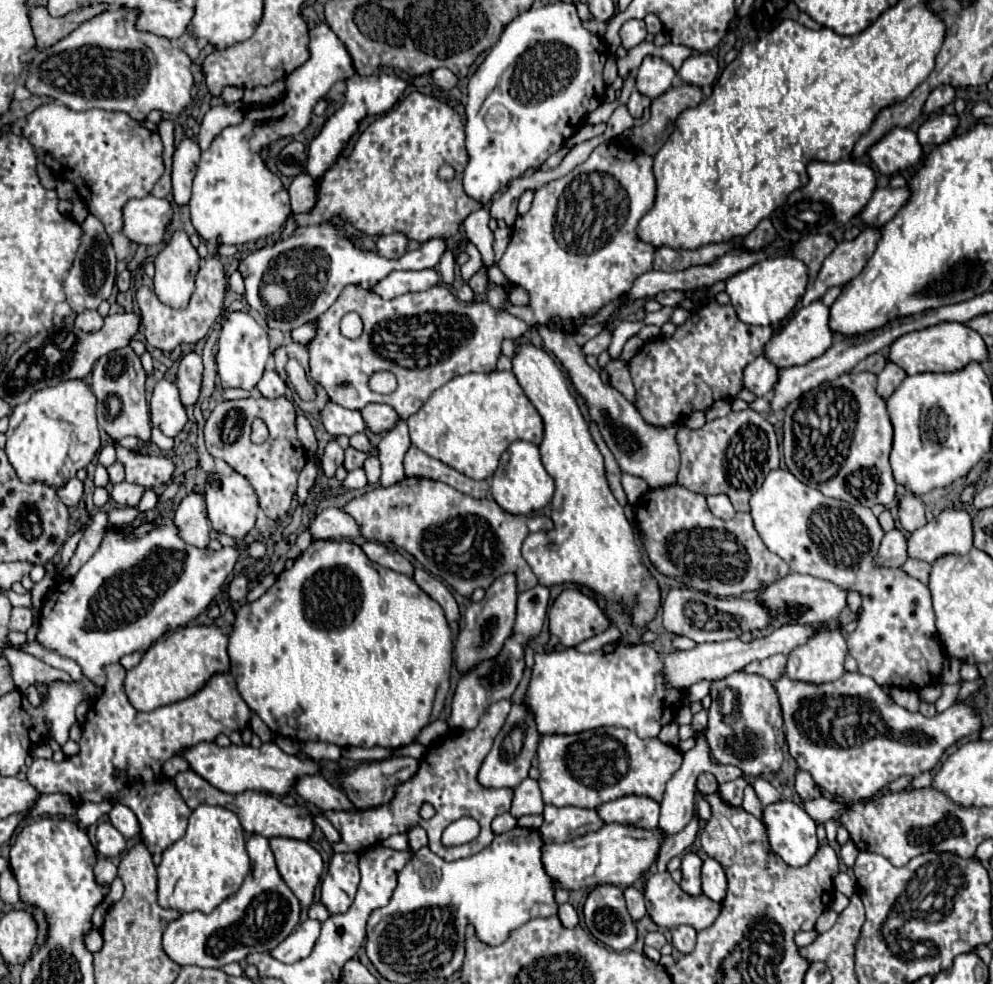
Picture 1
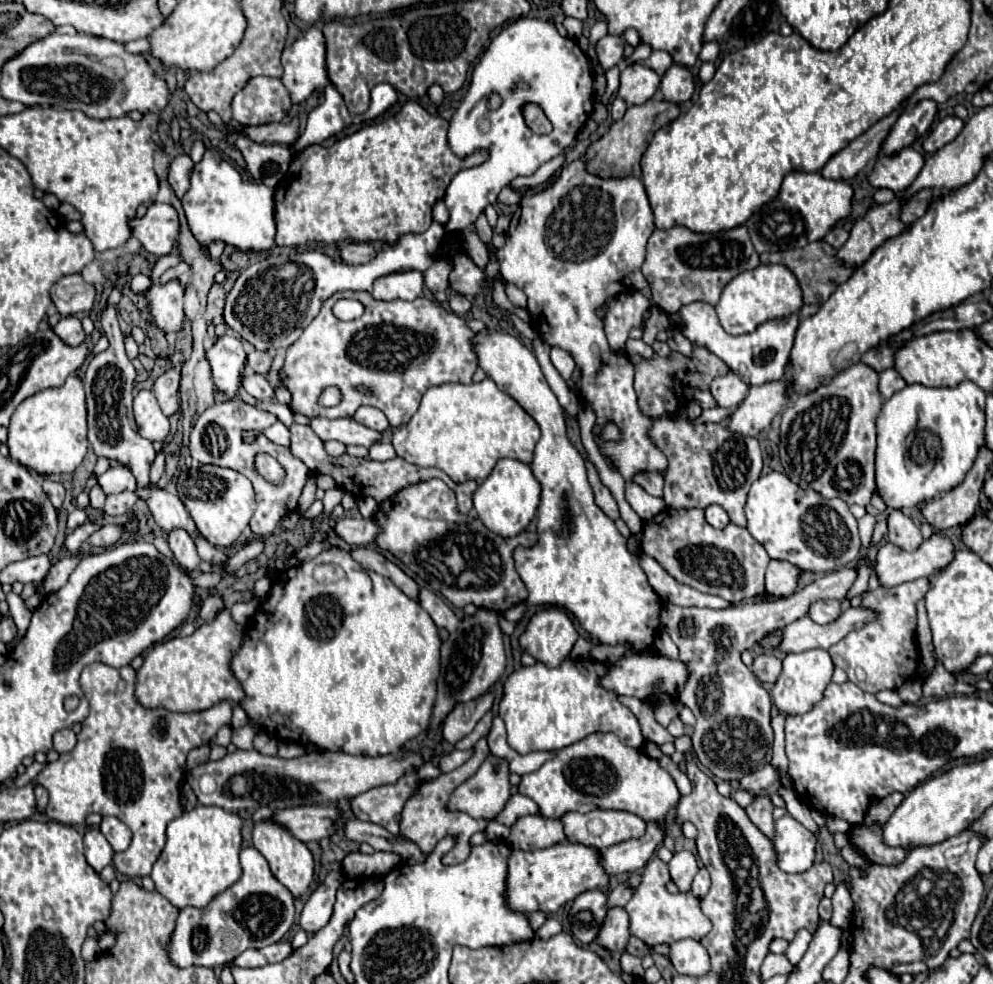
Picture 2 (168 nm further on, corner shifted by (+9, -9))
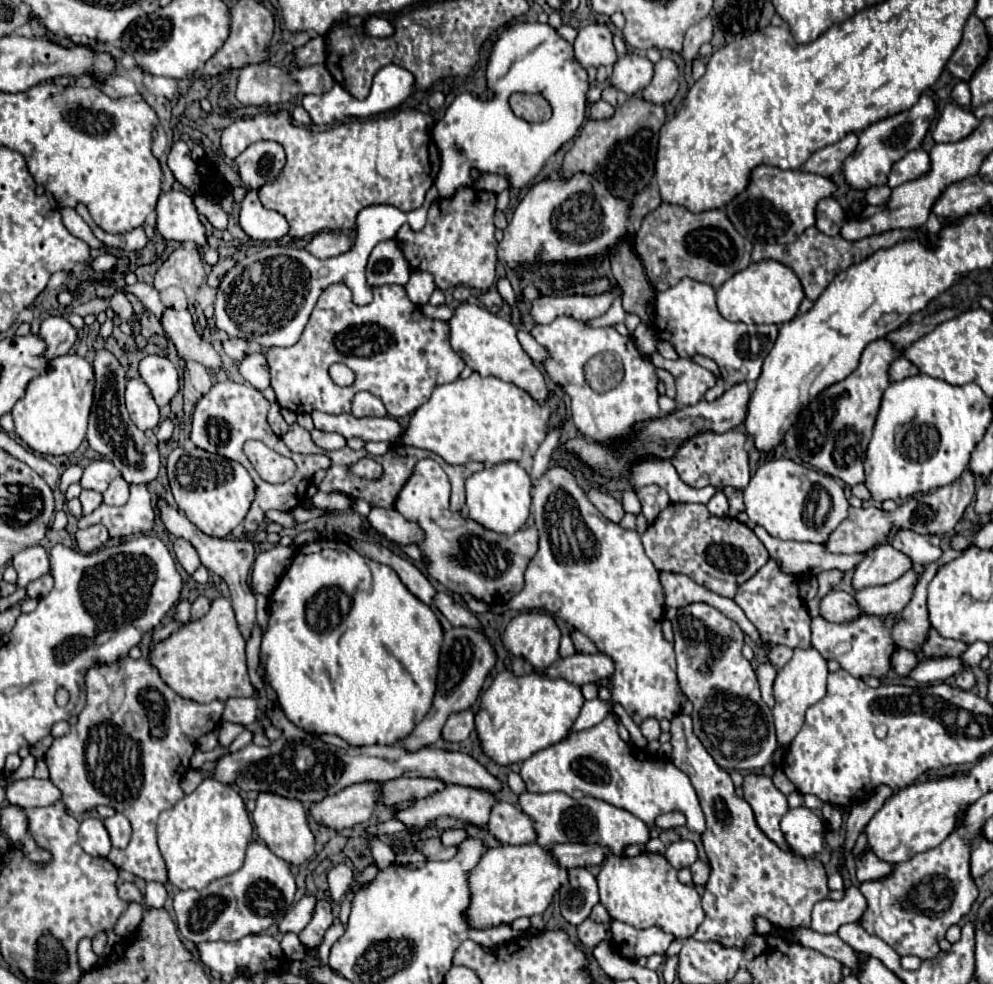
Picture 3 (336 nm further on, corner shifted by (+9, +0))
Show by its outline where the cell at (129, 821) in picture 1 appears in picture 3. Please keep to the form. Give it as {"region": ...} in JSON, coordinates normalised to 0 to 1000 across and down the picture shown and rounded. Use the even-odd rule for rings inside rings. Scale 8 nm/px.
{"region":[[[116,827],[112,831],[106,831],[106,841],[108,841],[116,862],[126,862],[130,858],[130,854],[132,854],[132,837],[124,827]]]}

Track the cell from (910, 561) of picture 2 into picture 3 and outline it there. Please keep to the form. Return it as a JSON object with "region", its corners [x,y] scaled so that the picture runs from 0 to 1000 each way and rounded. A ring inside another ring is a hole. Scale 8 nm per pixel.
{"region":[[[885,553],[861,577],[857,596],[861,602],[875,596],[889,596],[907,587],[915,577],[917,569],[911,563],[903,561],[897,553]]]}

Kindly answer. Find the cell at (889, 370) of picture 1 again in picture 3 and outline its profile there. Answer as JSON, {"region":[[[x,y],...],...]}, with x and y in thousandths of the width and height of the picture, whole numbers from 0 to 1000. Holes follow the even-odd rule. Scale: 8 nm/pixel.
{"region":[[[903,364],[899,370],[897,370],[897,374],[895,374],[895,384],[897,384],[897,388],[901,388],[901,386],[909,386],[909,384],[913,384],[913,382],[921,382],[921,380],[925,380],[925,374],[923,372],[919,372],[913,364]]]}

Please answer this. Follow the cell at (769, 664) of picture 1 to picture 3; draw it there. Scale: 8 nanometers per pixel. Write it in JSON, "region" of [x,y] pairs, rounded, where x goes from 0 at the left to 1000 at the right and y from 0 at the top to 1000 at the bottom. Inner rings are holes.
{"region":[[[778,657],[778,659],[772,663],[772,671],[774,671],[776,675],[780,675],[782,679],[791,677],[797,667],[799,667],[799,661],[797,661],[795,657]]]}

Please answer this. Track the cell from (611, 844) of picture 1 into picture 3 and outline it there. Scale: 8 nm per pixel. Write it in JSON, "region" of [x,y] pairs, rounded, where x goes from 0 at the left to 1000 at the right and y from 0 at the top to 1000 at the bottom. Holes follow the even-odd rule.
{"region":[[[535,856],[529,860],[501,860],[484,870],[484,876],[472,886],[474,919],[468,935],[474,943],[496,943],[515,939],[525,931],[547,929],[555,919],[555,911],[571,896],[571,884],[555,876],[549,862]]]}

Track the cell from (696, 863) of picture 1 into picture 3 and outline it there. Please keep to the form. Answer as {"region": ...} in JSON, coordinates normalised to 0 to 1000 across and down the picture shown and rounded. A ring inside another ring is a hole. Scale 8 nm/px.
{"region":[[[684,854],[684,856],[678,856],[678,858],[672,862],[670,872],[674,874],[674,878],[676,878],[680,884],[694,882],[694,880],[702,874],[700,858],[698,858],[696,854]]]}

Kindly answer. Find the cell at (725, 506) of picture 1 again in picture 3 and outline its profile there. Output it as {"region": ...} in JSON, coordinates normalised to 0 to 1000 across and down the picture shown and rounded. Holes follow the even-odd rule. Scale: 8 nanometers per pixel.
{"region":[[[722,500],[722,502],[720,502],[716,508],[714,508],[712,516],[714,516],[714,520],[716,520],[718,524],[724,524],[724,526],[732,524],[732,520],[734,520],[734,512],[732,512],[732,506],[730,506],[730,502]]]}

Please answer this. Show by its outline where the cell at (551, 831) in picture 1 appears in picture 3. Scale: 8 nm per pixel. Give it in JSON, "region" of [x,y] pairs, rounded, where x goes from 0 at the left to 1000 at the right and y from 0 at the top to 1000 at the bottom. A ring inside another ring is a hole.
{"region":[[[511,815],[496,817],[490,843],[505,858],[533,858],[539,854],[537,833]]]}

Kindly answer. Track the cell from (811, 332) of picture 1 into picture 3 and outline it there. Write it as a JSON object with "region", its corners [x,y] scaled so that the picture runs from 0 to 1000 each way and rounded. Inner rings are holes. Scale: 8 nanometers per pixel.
{"region":[[[686,283],[682,291],[662,297],[660,325],[656,331],[664,346],[670,346],[680,354],[684,364],[700,364],[702,360],[716,364],[724,372],[728,386],[736,390],[744,388],[758,390],[766,380],[766,370],[770,362],[776,358],[780,350],[784,333],[780,329],[734,327],[724,319],[718,307],[720,307],[720,295],[714,289],[696,283]]]}

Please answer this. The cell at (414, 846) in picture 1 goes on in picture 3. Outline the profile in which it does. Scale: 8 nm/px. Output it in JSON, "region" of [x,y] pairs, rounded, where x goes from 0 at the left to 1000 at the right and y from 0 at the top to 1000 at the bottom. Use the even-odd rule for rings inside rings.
{"region":[[[398,791],[390,793],[384,801],[384,813],[392,819],[402,819],[412,813],[430,811],[440,803],[446,803],[448,797],[444,793],[434,791]]]}

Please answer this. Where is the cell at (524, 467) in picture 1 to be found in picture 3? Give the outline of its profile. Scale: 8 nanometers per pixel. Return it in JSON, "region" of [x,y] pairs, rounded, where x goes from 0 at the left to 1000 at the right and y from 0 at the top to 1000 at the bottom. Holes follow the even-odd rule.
{"region":[[[521,470],[490,474],[484,480],[474,482],[468,488],[468,502],[472,526],[490,539],[496,539],[501,543],[517,543],[531,530],[535,512],[535,486]]]}

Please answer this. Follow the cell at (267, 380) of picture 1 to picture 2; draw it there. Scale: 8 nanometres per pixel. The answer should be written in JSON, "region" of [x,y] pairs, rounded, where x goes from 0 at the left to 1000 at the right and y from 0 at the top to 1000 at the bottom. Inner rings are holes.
{"region":[[[251,379],[251,381],[247,381],[245,383],[245,395],[251,399],[251,401],[255,401],[257,405],[275,405],[275,393],[271,391],[271,387],[265,383],[265,381],[261,381],[261,379]]]}

